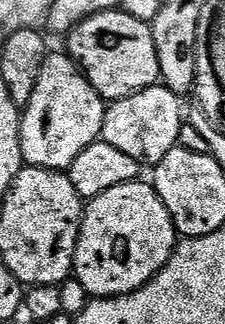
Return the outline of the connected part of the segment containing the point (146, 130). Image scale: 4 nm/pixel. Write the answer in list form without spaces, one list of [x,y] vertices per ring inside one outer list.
[[[156,85],[133,93],[124,99],[116,99],[107,107],[103,122],[102,142],[121,149],[121,153],[133,157],[141,165],[154,165],[169,153],[169,149],[179,146],[179,134],[185,125],[184,100],[169,88]]]

